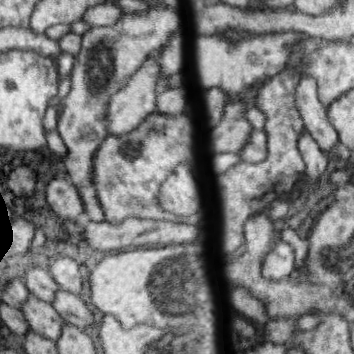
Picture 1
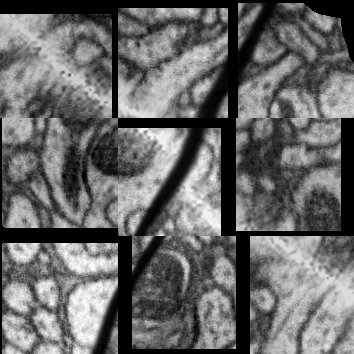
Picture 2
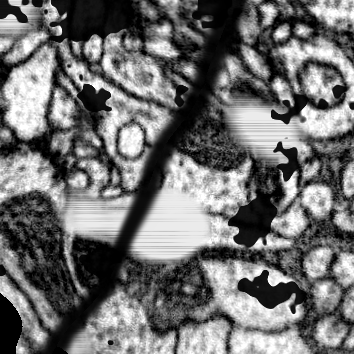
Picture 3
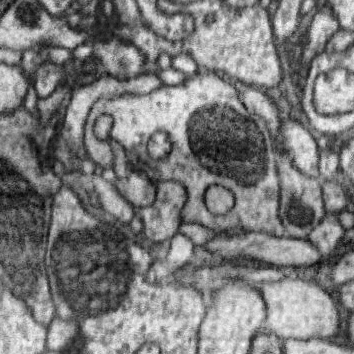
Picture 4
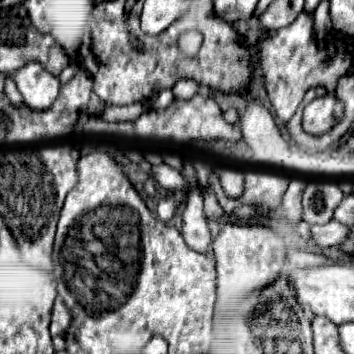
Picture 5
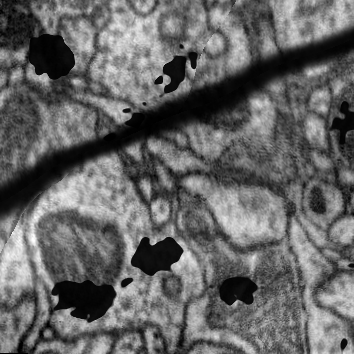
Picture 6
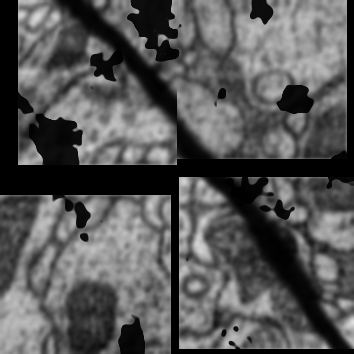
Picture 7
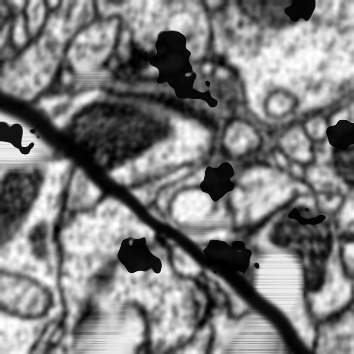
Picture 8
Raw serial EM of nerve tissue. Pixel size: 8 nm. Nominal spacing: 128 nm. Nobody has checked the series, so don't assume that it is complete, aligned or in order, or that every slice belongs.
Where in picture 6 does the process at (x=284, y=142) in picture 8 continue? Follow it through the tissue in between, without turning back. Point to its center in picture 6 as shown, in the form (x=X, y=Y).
(x=317, y=136)

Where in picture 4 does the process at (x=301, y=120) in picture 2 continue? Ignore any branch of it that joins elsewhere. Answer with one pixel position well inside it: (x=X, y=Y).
(x=49, y=76)

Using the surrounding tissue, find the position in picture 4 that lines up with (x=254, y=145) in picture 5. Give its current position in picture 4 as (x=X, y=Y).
(x=265, y=116)

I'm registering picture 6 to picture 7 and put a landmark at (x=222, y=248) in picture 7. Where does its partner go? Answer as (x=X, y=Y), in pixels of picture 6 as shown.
(x=200, y=245)

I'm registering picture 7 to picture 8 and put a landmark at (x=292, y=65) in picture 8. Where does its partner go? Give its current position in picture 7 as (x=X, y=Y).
(x=274, y=49)

